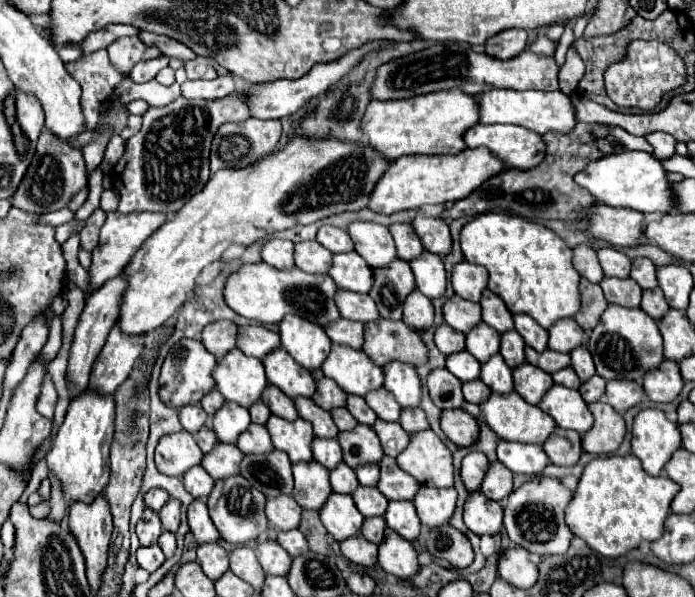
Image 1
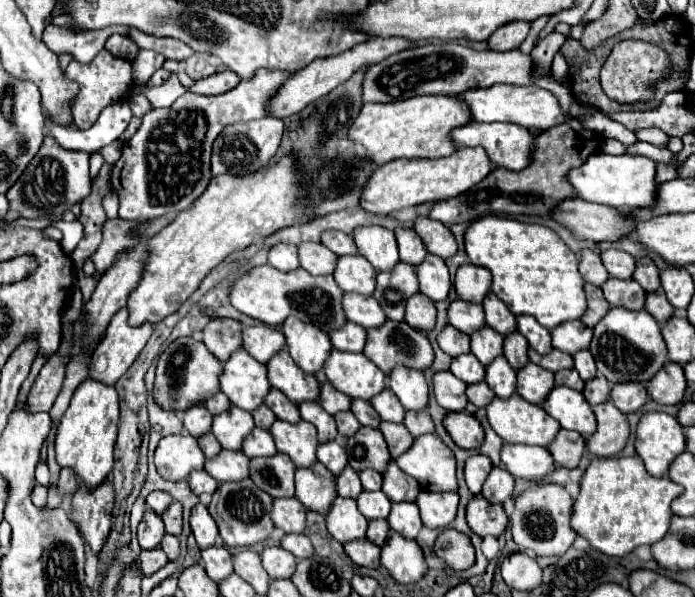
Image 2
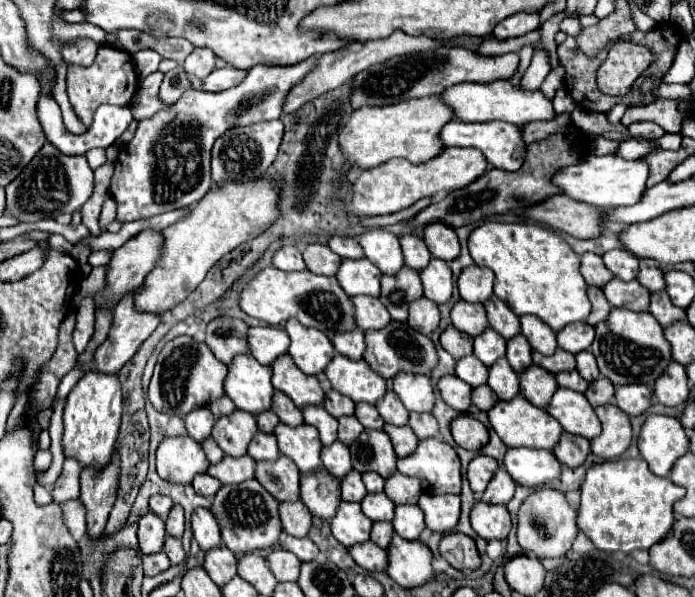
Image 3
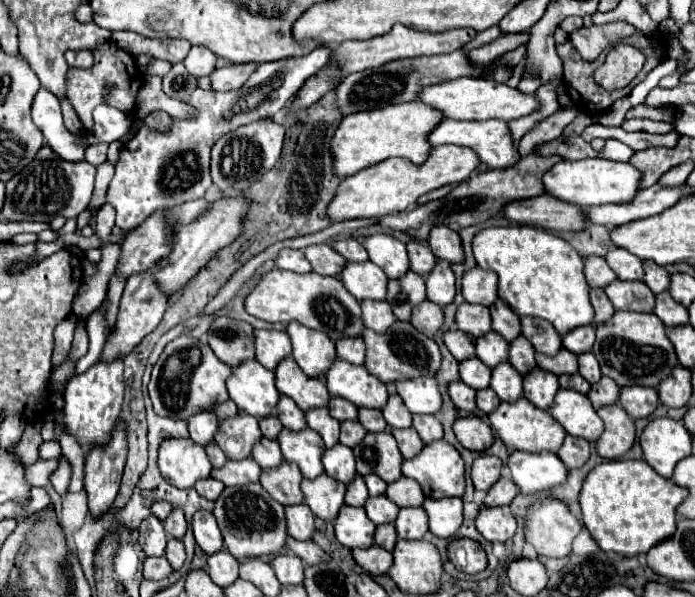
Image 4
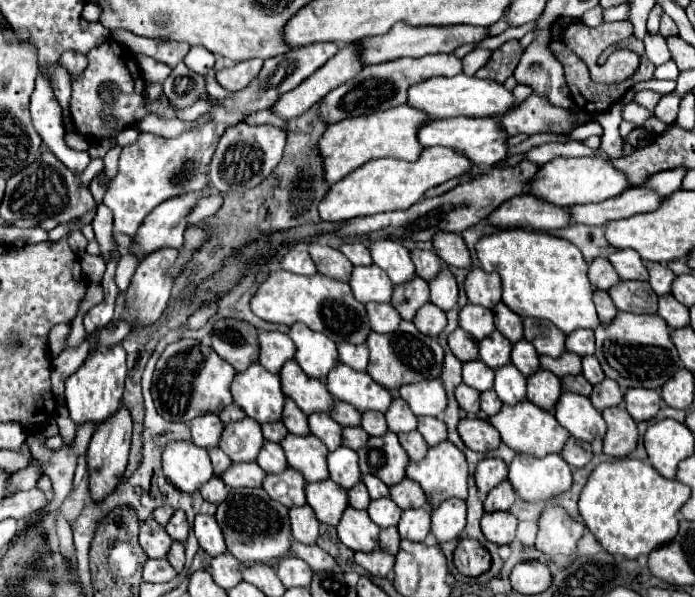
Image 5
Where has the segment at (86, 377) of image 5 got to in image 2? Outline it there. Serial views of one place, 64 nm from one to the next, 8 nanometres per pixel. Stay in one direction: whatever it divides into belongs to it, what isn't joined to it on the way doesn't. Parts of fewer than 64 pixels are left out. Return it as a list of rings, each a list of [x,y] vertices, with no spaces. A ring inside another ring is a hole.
[[[86,378],[76,390],[70,400],[70,406],[66,414],[62,416],[58,436],[56,436],[56,460],[60,466],[70,466],[76,470],[76,476],[84,480],[86,486],[98,486],[112,470],[114,464],[114,442],[118,434],[118,418],[120,418],[120,406],[118,406],[118,392],[114,386],[106,386],[104,382],[94,382],[94,378]]]

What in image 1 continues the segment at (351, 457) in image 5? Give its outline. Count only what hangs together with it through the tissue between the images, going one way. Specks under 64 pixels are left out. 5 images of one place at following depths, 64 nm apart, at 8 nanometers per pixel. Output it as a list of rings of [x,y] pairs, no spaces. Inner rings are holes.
[[[314,438],[312,452],[314,452],[314,460],[320,462],[322,466],[326,466],[328,470],[334,470],[334,466],[338,466],[338,462],[342,462],[342,448],[338,446],[338,440]]]

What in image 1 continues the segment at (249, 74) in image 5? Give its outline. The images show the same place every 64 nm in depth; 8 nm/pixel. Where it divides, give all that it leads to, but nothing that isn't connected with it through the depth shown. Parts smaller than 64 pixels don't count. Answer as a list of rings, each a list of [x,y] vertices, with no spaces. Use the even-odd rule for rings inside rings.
[[[228,72],[226,76],[218,76],[214,80],[188,80],[182,84],[182,96],[184,98],[224,98],[228,94],[236,92],[236,80]]]

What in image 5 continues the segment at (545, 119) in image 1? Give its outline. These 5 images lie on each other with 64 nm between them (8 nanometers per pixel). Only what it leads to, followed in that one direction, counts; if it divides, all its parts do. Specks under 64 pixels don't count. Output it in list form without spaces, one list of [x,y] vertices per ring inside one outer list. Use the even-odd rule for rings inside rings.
[[[458,74],[454,78],[428,78],[408,90],[408,106],[426,112],[430,118],[450,118],[450,116],[474,116],[484,118],[492,114],[506,114],[514,108],[512,92],[494,80],[480,80],[476,76]]]

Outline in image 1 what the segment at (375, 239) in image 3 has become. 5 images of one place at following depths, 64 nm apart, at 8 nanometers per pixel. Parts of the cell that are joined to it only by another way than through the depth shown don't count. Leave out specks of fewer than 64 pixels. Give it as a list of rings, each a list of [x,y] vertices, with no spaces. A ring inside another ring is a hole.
[[[352,222],[348,234],[354,242],[356,252],[368,262],[370,268],[390,266],[396,258],[396,246],[390,230],[374,222]]]

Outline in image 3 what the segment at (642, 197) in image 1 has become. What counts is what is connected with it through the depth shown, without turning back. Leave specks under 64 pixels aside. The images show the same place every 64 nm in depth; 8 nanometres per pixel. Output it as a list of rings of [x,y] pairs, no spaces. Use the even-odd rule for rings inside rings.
[[[588,154],[578,164],[560,168],[552,176],[552,182],[568,198],[574,198],[578,202],[586,202],[598,208],[616,208],[616,206],[636,204],[646,190],[646,178],[648,178],[648,166],[640,160],[624,160],[616,156]]]

